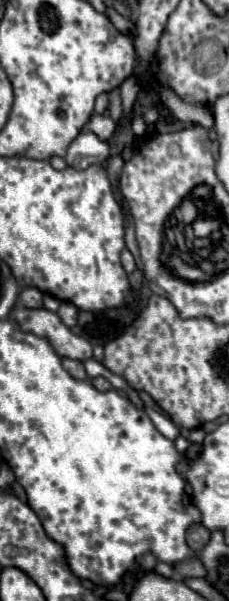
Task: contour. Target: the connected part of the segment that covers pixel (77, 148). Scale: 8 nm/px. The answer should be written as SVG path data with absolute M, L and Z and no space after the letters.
M80 133L66 153L66 163L74 169L100 165L108 159L108 143L100 141L94 133Z

